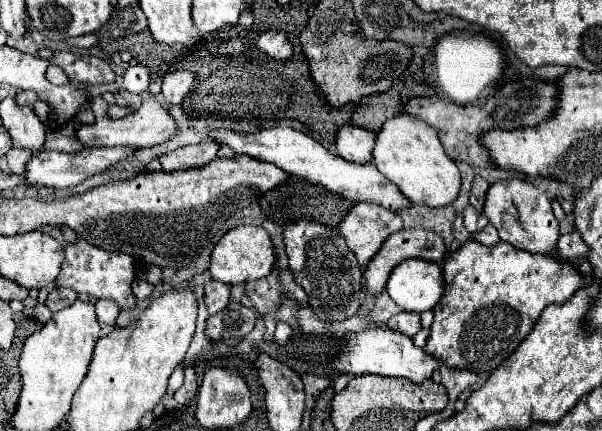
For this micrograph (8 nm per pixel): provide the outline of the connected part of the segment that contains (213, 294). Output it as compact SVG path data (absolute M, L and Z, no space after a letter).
M209 280L205 284L205 304L211 316L221 312L229 304L229 286L217 280Z

